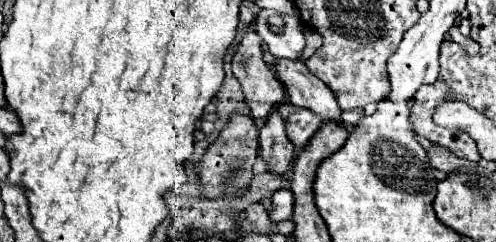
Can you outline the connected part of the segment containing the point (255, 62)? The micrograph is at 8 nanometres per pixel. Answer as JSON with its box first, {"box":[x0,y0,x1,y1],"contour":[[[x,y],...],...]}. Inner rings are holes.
{"box":[232,23,284,119],"contour":[[[248,23],[244,27],[242,39],[238,41],[238,49],[236,49],[234,57],[232,57],[232,73],[234,73],[234,77],[242,85],[246,103],[250,105],[250,111],[252,111],[254,119],[266,119],[268,117],[268,111],[274,105],[278,105],[278,103],[284,101],[284,85],[272,73],[272,69],[264,63],[264,57],[262,57],[262,37],[258,35],[258,31],[254,29],[252,23]]]}

